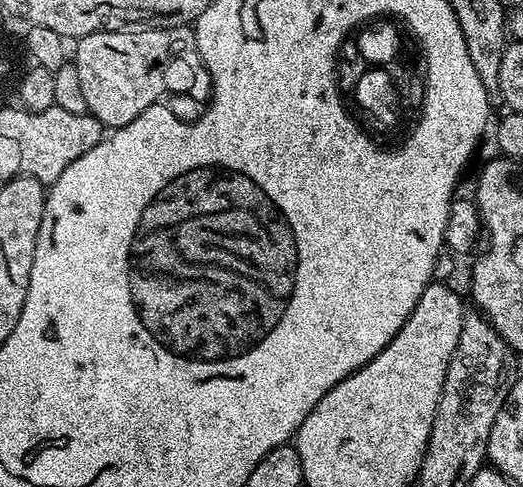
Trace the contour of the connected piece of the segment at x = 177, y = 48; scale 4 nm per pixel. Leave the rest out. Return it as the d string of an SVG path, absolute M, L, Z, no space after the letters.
M189 26L173 29L137 29L119 33L91 33L75 42L79 82L83 98L86 99L87 112L97 117L100 124L109 130L121 129L126 123L138 119L142 111L157 104L160 97L169 89L172 93L188 93L196 85L195 73L203 70L204 64L198 51L195 32Z

